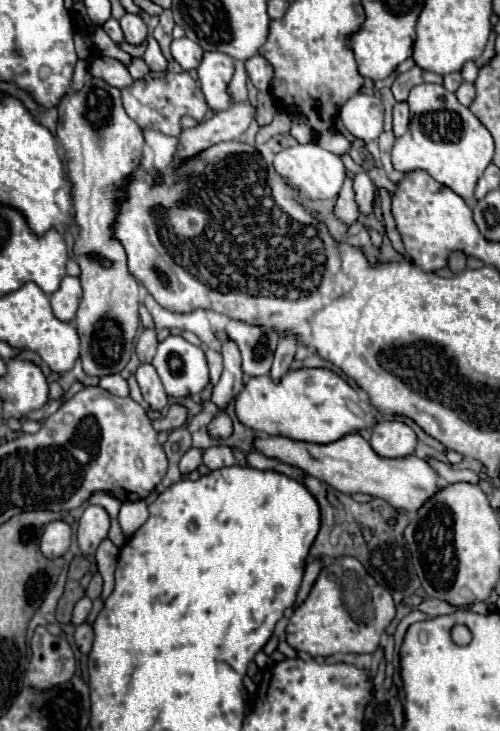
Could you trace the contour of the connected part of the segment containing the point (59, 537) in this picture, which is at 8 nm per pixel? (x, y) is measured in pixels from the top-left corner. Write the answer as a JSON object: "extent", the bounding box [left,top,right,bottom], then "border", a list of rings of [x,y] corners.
{"extent":[40,520,70,558],"border":[[[54,520],[46,526],[40,542],[40,550],[46,558],[64,556],[70,548],[70,526],[64,520]]]}

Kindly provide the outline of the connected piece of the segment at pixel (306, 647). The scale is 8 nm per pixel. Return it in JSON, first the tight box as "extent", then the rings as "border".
{"extent":[286,558,396,656],"border":[[[336,558],[332,564],[322,568],[318,580],[314,582],[308,598],[294,610],[292,618],[288,620],[286,626],[286,642],[294,650],[308,652],[310,656],[332,656],[336,652],[374,652],[380,644],[380,636],[386,630],[386,626],[394,620],[396,608],[394,600],[388,590],[384,590],[356,558]]]}

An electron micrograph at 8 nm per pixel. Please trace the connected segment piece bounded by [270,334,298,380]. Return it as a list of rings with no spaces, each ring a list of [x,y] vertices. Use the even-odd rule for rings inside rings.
[[[282,334],[280,336],[280,344],[276,348],[274,364],[272,364],[272,370],[270,370],[270,376],[274,380],[278,380],[290,368],[292,360],[294,360],[294,354],[296,354],[296,348],[298,348],[296,334]]]

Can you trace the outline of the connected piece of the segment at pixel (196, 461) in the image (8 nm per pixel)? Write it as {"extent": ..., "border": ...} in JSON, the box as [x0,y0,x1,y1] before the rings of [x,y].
{"extent":[180,448,202,474],"border":[[[190,448],[180,460],[180,472],[188,474],[188,472],[196,470],[200,464],[202,464],[202,450],[200,448]]]}

